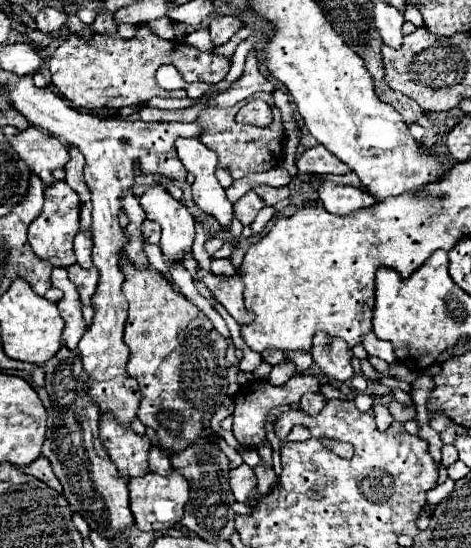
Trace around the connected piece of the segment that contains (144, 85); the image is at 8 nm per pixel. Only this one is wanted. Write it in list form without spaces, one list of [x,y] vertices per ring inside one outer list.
[[[136,24],[134,38],[120,38],[118,34],[92,34],[88,40],[70,34],[68,40],[56,48],[50,58],[50,78],[54,88],[78,108],[100,110],[100,108],[124,108],[136,102],[146,102],[152,96],[180,98],[182,90],[162,90],[154,82],[154,72],[162,64],[176,66],[188,83],[208,82],[216,84],[224,80],[230,70],[230,60],[216,54],[214,50],[200,52],[178,40],[164,40],[156,36],[148,24]]]

